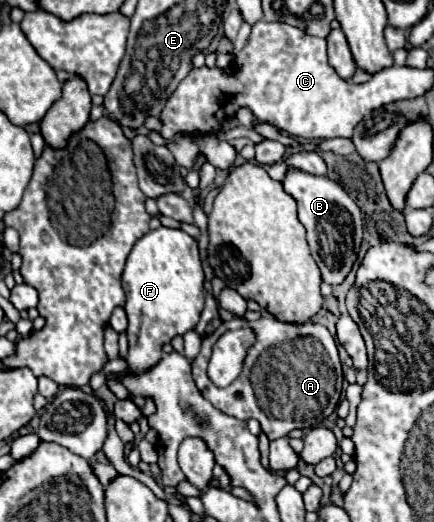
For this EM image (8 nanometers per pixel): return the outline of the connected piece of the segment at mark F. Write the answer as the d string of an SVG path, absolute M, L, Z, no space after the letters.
M165 226L151 230L133 246L121 278L127 294L125 312L129 318L127 362L131 370L145 372L159 362L163 344L171 342L177 334L183 336L193 330L199 322L205 302L205 274L199 260L197 240L183 230L171 230Z

